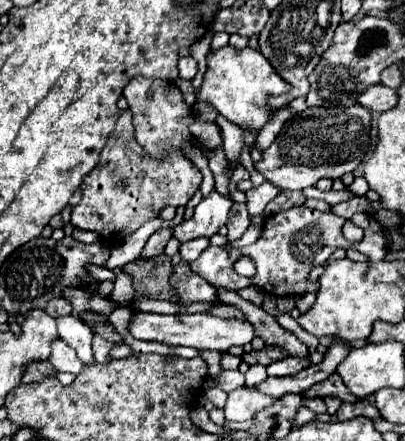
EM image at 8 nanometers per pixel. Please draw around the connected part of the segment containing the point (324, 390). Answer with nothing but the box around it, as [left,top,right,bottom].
[302,374,356,402]

